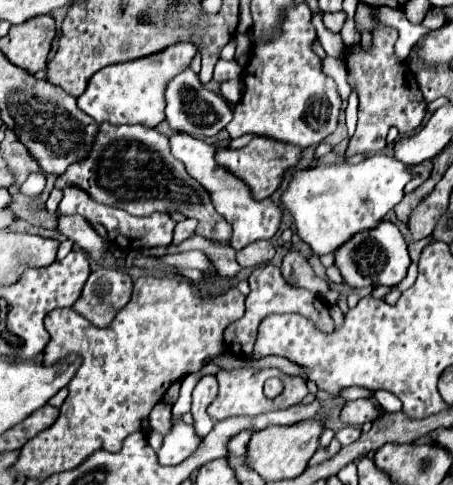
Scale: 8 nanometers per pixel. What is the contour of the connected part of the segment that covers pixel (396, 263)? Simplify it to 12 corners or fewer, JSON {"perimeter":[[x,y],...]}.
{"perimeter":[[396,224],[354,234],[336,252],[352,288],[394,286],[410,266]]}

